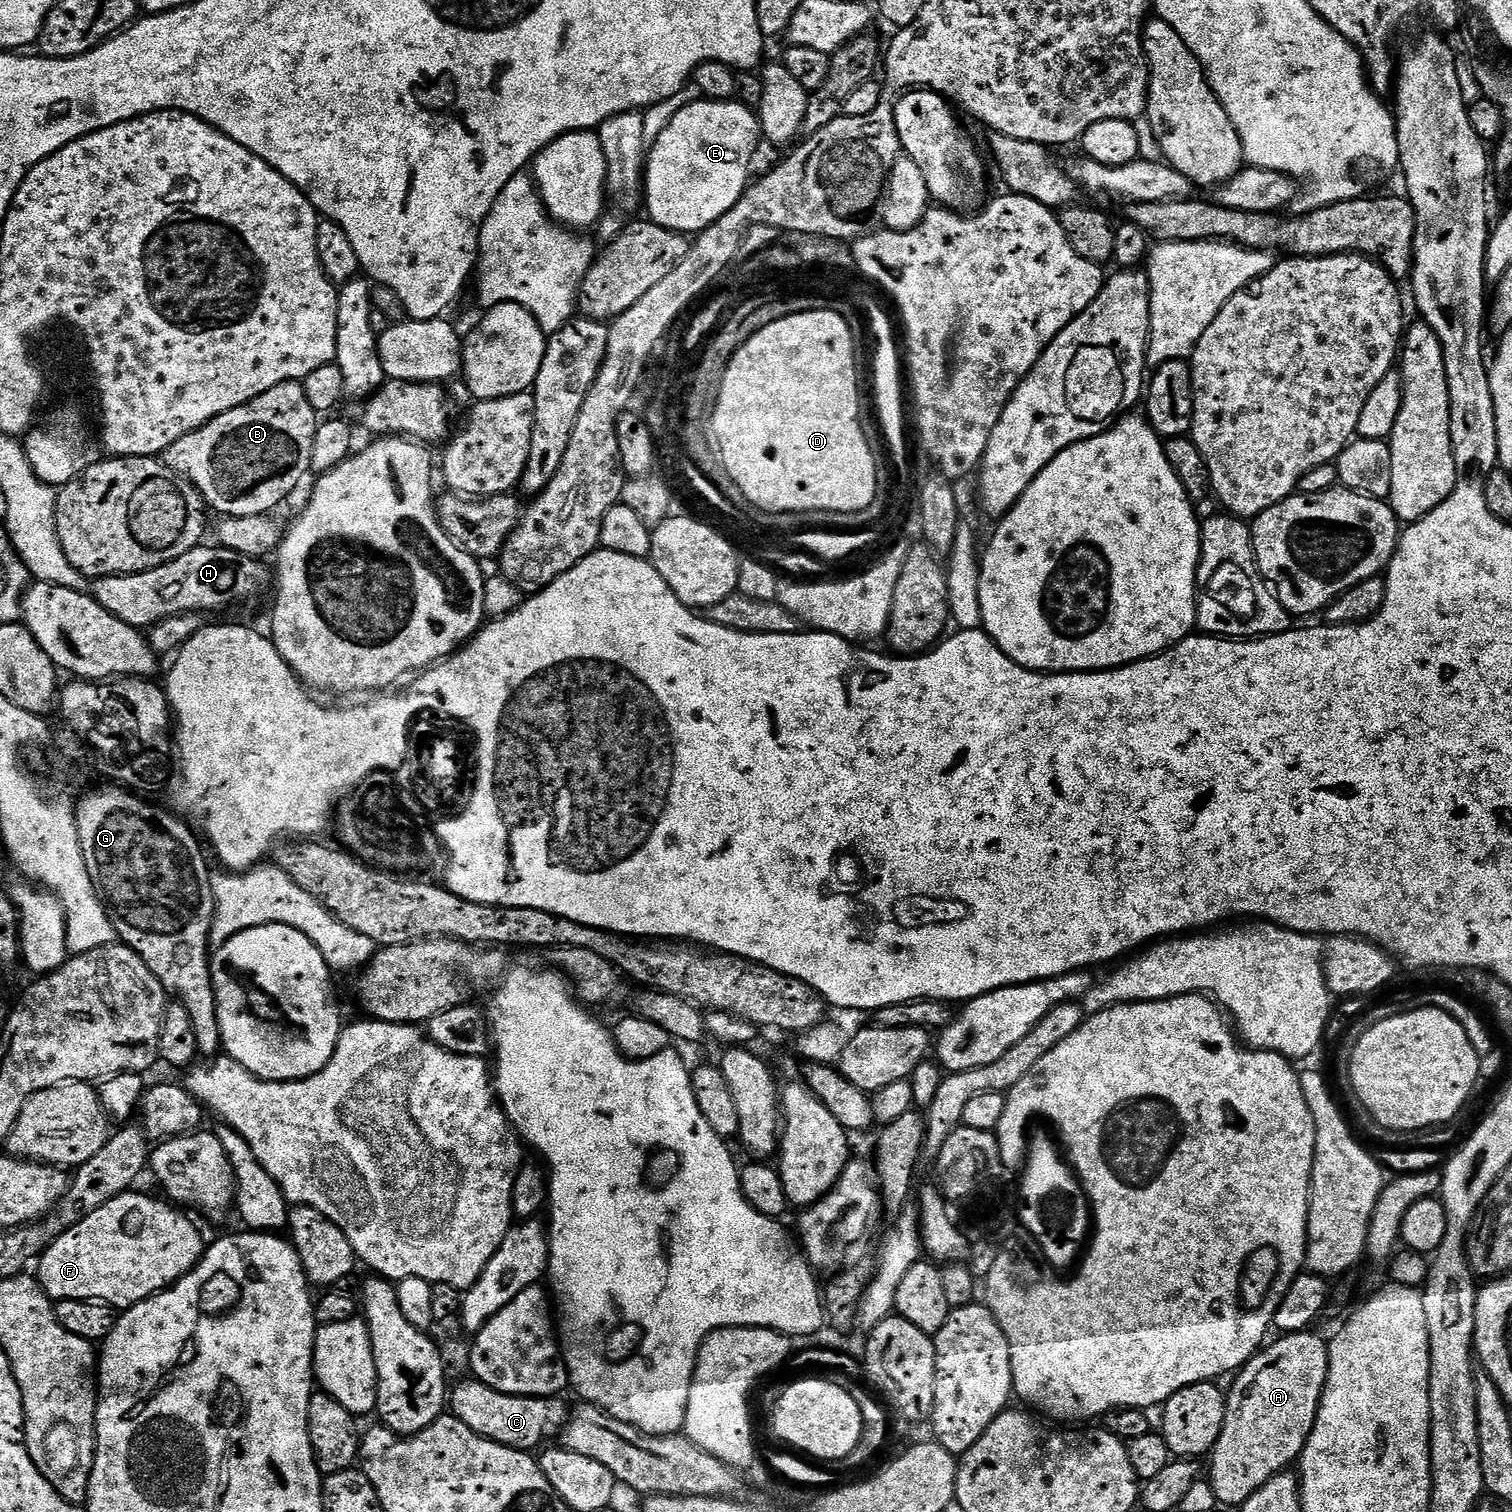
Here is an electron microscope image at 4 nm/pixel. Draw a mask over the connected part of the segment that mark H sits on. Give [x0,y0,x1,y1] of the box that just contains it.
[90,546,274,630]

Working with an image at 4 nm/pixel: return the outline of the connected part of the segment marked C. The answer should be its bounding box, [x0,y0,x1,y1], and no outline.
[450,1378,570,1450]

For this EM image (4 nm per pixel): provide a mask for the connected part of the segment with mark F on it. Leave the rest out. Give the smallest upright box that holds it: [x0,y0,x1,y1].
[38,1191,206,1310]

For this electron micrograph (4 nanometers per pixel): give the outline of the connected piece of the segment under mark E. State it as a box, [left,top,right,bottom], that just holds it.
[643,99,762,234]

